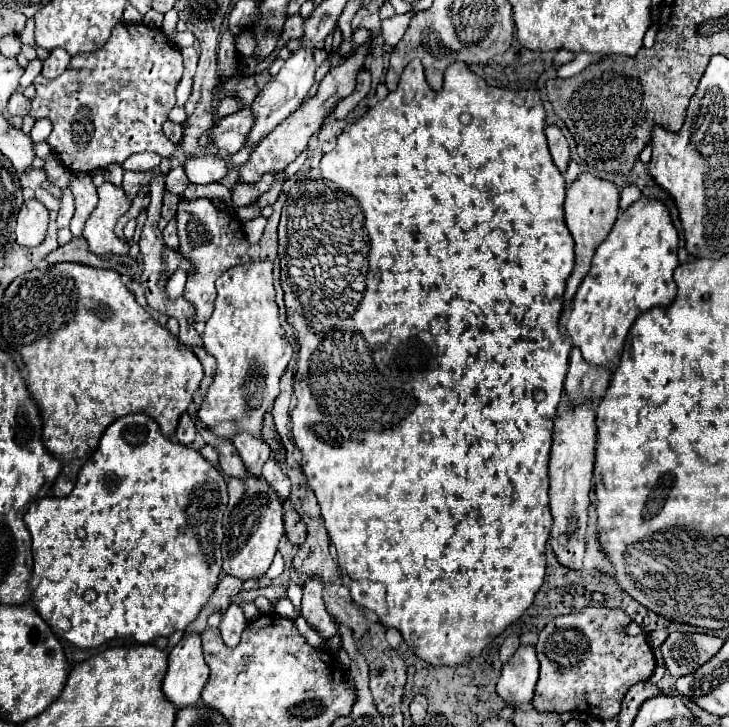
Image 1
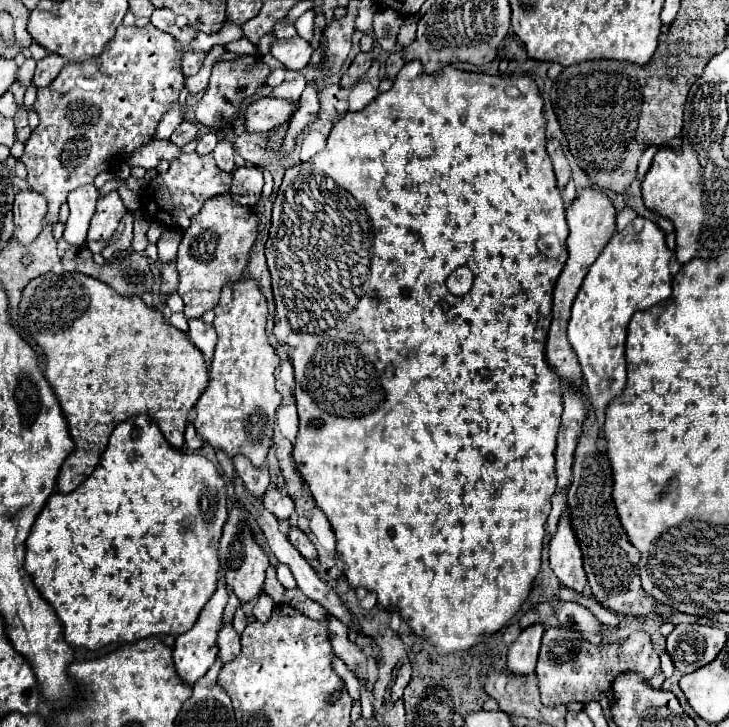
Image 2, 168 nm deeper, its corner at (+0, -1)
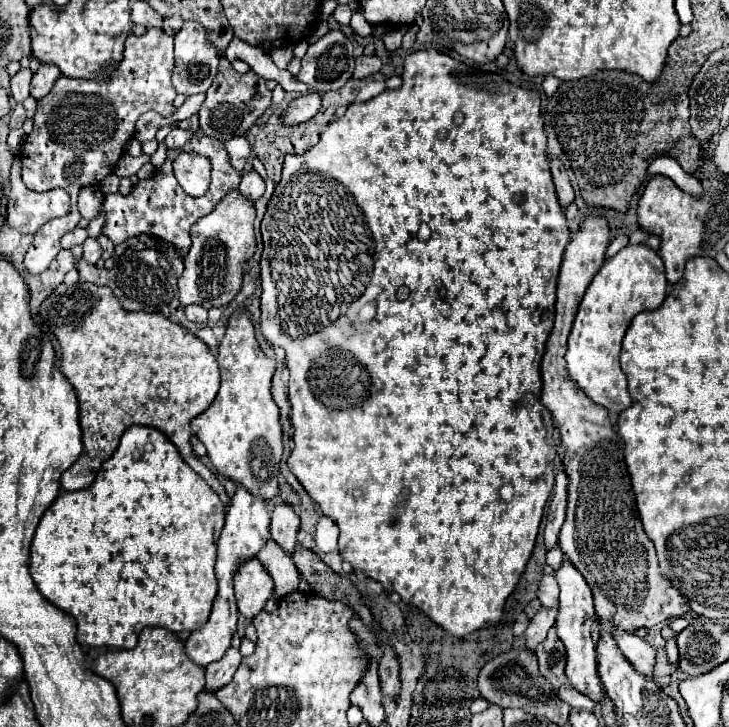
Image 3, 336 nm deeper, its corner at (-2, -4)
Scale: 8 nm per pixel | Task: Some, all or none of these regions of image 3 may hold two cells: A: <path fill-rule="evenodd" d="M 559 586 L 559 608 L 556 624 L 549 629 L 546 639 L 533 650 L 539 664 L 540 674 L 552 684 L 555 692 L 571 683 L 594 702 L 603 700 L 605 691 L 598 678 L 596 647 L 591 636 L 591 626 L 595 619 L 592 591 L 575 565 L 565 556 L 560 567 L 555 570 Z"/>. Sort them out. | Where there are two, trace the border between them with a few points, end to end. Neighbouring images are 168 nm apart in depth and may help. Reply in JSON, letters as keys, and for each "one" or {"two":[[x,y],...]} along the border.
{"A":{"two":[[555,626],[557,636],[564,648],[566,658],[564,671],[570,682]]}}

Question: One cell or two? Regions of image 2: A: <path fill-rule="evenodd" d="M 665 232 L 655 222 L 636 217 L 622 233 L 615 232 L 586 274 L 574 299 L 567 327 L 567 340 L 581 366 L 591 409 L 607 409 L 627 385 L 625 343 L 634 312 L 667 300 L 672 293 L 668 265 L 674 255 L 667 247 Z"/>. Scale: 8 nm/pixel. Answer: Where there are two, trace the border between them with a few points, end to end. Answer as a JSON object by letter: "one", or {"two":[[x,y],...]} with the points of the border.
{"A":"one"}

